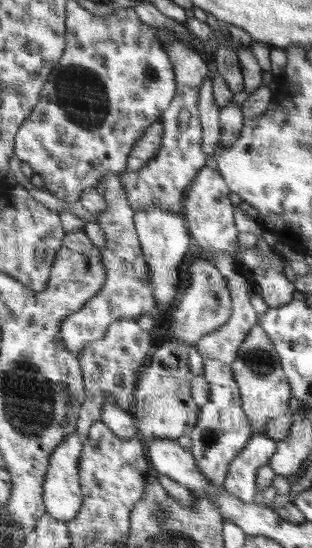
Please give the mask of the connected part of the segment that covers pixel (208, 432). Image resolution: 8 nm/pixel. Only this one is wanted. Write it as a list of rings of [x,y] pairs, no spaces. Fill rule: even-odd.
[[[203,359],[202,373],[209,382],[209,401],[200,407],[197,423],[189,433],[193,440],[191,453],[199,473],[213,487],[223,489],[228,465],[246,447],[253,433],[247,415],[241,408],[239,388],[230,366],[215,359]]]

